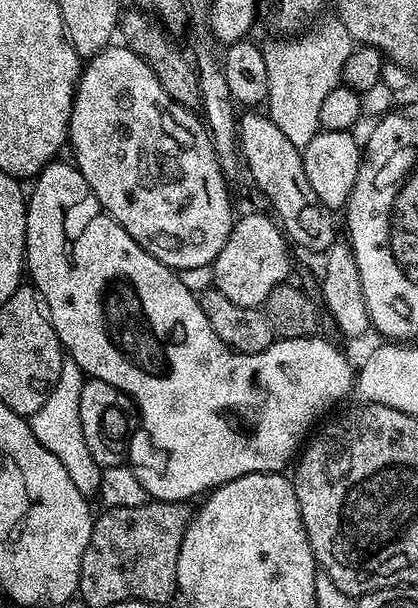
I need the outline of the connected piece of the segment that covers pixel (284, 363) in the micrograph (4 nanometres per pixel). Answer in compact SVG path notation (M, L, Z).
M53 160L36 175L27 195L28 215L26 216L26 244L24 245L24 261L26 263L26 274L37 294L40 295L43 305L46 307L48 319L52 322L54 332L58 336L60 345L64 347L67 357L78 364L78 368L84 370L88 378L106 380L106 384L114 384L125 396L130 396L136 401L140 409L140 418L144 421L144 430L152 437L152 442L160 450L168 453L168 470L141 470L135 471L142 488L145 489L147 497L157 502L182 502L187 503L188 498L195 494L207 495L216 487L226 484L235 478L241 478L247 474L275 474L283 471L284 465L301 453L306 439L313 433L317 425L316 417L323 412L327 406L340 402L348 393L354 390L354 366L348 363L348 358L332 342L327 342L321 336L307 338L280 338L273 341L262 352L257 354L239 354L232 350L221 340L210 328L210 320L206 320L206 312L202 312L200 299L197 295L182 284L179 273L172 267L162 264L146 248L139 246L116 221L100 206L100 201L92 197L92 189L86 184L82 172L75 165L68 166L61 160Z

